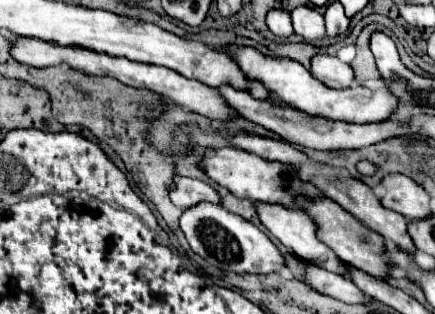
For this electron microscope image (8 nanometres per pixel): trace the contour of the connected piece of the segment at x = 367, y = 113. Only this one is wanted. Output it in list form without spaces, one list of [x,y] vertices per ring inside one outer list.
[[[228,47],[226,51],[228,51],[228,55],[232,55],[238,61],[242,71],[250,79],[262,81],[278,99],[282,99],[284,103],[290,103],[292,107],[296,107],[308,115],[338,119],[338,121],[346,121],[346,123],[380,123],[380,121],[390,119],[394,115],[396,107],[400,105],[398,97],[394,97],[394,93],[390,89],[386,89],[386,85],[378,87],[376,91],[370,91],[364,87],[330,89],[330,87],[322,85],[306,67],[302,67],[296,61],[272,59],[272,57],[258,53],[252,47]]]

